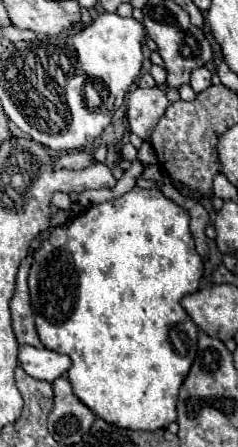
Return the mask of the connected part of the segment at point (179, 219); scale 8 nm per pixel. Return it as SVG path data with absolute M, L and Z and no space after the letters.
M133 187L129 193L125 193L119 199L91 205L87 211L83 211L81 215L75 215L65 225L55 227L49 233L49 237L41 241L39 249L35 251L33 265L29 269L29 293L31 293L31 305L33 305L33 313L35 313L37 333L47 349L57 351L57 353L65 353L73 359L73 367L69 369L69 381L73 385L73 391L97 417L105 419L111 425L119 425L125 429L145 429L145 431L163 429L171 421L177 419L177 413L175 413L177 393L179 393L183 379L189 373L193 359L195 359L197 335L199 335L197 325L191 321L191 317L181 307L181 299L199 289L201 277L203 277L203 261L195 251L195 241L189 231L189 213L183 207L179 207L175 201L167 199L157 189Z

